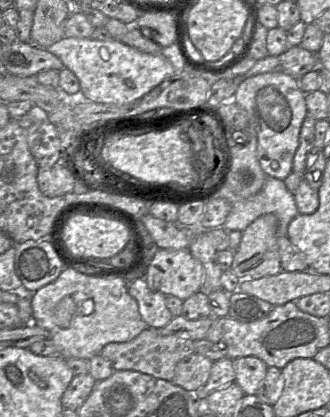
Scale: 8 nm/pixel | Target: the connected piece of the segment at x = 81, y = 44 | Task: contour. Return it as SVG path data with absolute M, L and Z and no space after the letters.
M64 36L56 43L43 48L57 56L64 67L72 71L77 77L80 91L79 96L74 98L82 98L97 103L123 105L135 102L176 73L175 65L163 54L163 50L162 53L149 54L126 45L118 39L96 40Z

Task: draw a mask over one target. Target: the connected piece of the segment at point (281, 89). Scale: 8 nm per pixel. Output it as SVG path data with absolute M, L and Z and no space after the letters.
M281 69L249 77L236 89L234 101L252 119L257 132L257 159L267 176L284 180L293 171L301 126L308 115L305 95L299 79Z

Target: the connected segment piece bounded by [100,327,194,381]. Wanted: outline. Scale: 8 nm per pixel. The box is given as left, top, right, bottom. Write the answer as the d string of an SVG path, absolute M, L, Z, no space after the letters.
M147 327L134 339L122 343L109 343L100 355L106 359L114 371L132 370L157 379L172 381L176 365L186 356L194 353L194 341L174 335L158 334L156 328Z

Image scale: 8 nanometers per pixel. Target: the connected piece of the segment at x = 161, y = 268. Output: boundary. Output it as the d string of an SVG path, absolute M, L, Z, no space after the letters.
M159 248L145 269L145 280L150 290L173 295L183 301L200 291L203 278L203 265L188 249Z

